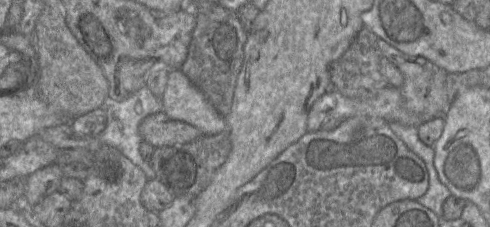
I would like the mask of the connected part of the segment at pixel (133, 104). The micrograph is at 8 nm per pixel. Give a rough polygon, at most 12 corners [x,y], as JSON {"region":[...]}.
{"region":[[146,86],[101,106],[107,125],[98,138],[117,148],[148,180],[156,179],[140,153],[141,121],[161,112]]}

